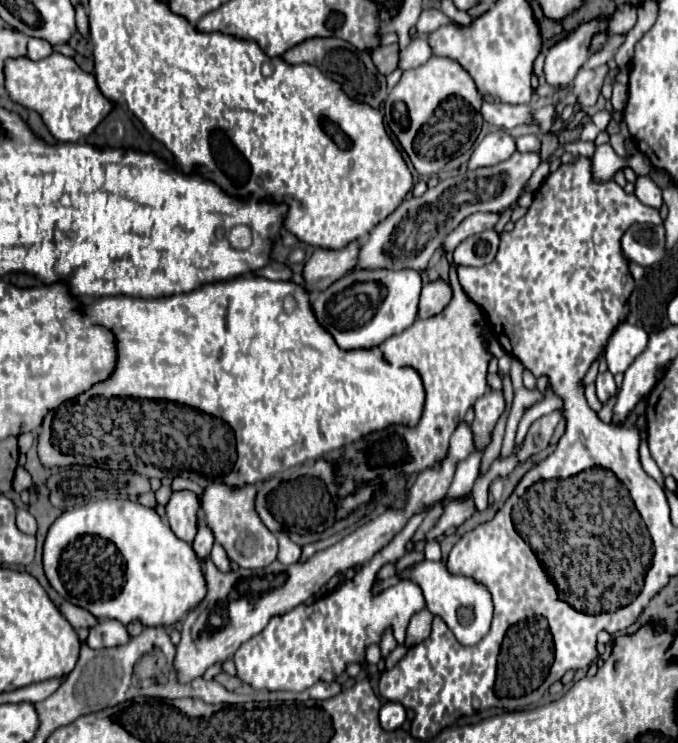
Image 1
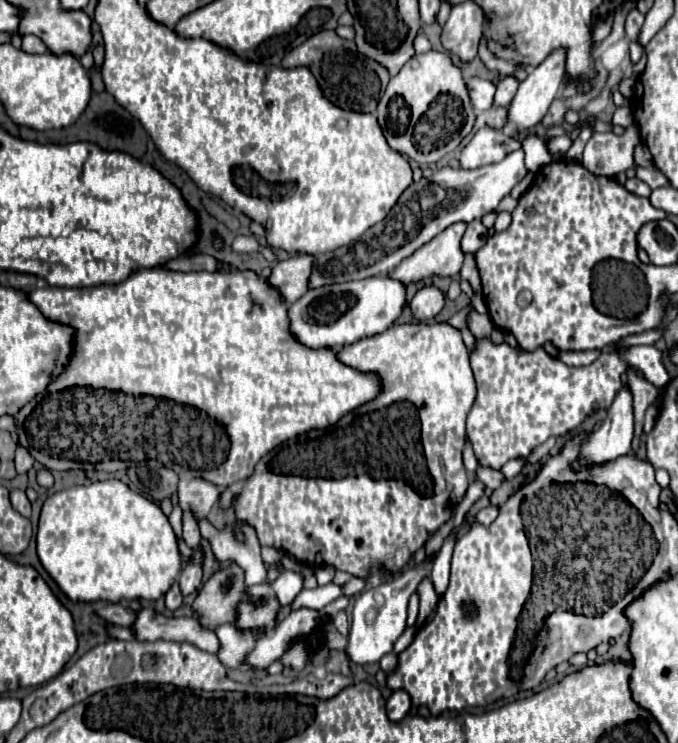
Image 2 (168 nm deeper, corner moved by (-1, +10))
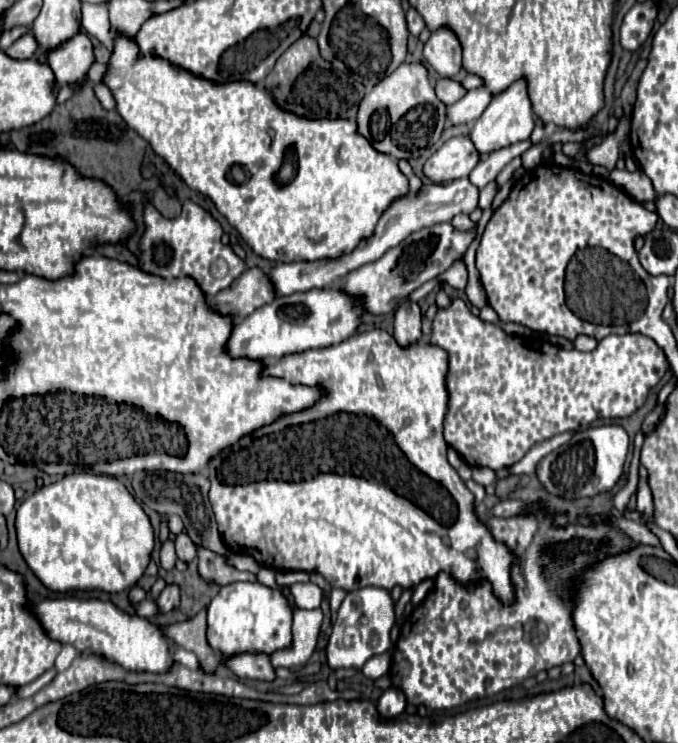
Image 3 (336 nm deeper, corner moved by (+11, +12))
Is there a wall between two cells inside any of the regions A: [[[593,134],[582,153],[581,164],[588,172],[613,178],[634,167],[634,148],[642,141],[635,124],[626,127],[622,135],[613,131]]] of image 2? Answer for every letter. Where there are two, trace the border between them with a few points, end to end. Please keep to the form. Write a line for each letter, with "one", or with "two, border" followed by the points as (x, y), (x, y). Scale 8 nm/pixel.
A: one

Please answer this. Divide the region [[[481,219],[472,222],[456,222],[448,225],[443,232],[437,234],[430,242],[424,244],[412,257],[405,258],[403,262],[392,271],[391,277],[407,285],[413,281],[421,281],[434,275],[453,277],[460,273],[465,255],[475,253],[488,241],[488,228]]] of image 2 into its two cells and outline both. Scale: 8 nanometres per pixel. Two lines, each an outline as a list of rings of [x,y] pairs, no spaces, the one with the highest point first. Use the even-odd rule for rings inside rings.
[[[477,219],[467,223],[465,234],[461,238],[461,250],[465,255],[475,255],[488,241],[488,228],[480,220]]]
[[[466,222],[448,225],[443,232],[416,250],[412,257],[405,258],[392,271],[391,277],[407,285],[434,275],[453,277],[460,273],[465,259],[461,238],[466,228]]]

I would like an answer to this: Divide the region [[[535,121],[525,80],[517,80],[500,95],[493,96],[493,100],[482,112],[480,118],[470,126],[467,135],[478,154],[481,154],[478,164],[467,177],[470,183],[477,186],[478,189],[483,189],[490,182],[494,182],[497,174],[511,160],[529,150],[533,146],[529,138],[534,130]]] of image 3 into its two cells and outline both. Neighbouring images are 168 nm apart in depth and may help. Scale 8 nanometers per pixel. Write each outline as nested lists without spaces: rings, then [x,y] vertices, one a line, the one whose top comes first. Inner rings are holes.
[[[517,80],[500,95],[493,96],[493,100],[482,112],[480,118],[470,126],[467,136],[473,142],[473,147],[476,147],[478,154],[487,155],[517,142],[528,140],[534,130],[535,121],[527,83],[525,80]]]
[[[530,139],[523,142],[517,142],[496,152],[491,152],[487,155],[481,155],[478,164],[472,169],[468,179],[470,183],[477,186],[478,189],[483,189],[484,186],[494,182],[497,174],[505,168],[511,160],[514,160],[516,157],[520,157],[523,152],[529,150],[533,144]]]

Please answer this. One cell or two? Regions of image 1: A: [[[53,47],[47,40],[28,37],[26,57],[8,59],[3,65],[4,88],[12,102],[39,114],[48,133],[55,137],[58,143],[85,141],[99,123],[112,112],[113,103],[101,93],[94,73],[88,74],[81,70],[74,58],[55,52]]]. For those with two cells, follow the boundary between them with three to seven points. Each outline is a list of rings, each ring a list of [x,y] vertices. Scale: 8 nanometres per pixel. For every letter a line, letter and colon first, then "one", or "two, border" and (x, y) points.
A: two, border (54, 51), (36, 60), (28, 56), (26, 57)

